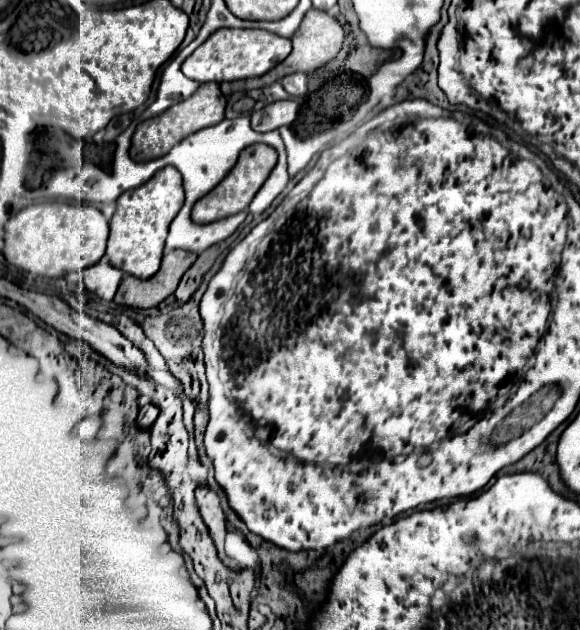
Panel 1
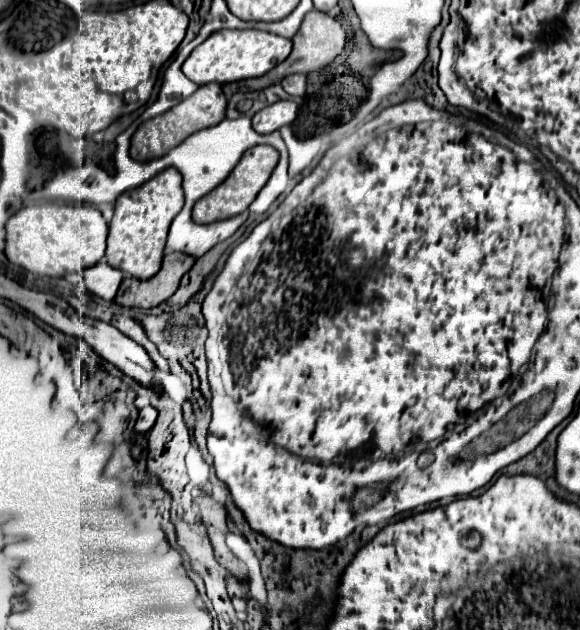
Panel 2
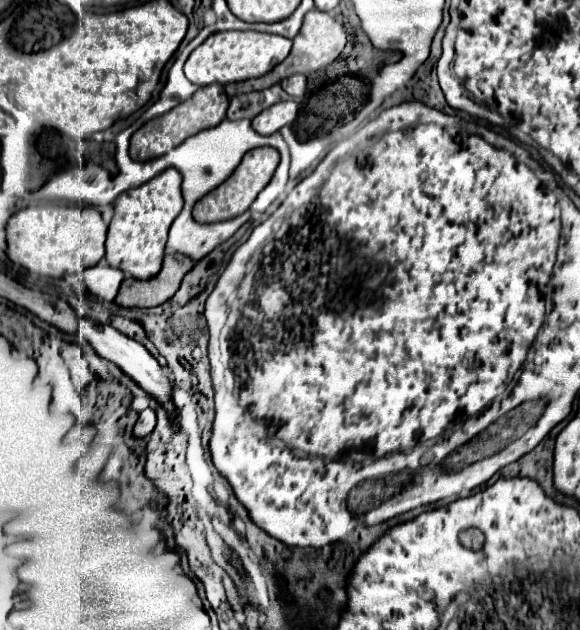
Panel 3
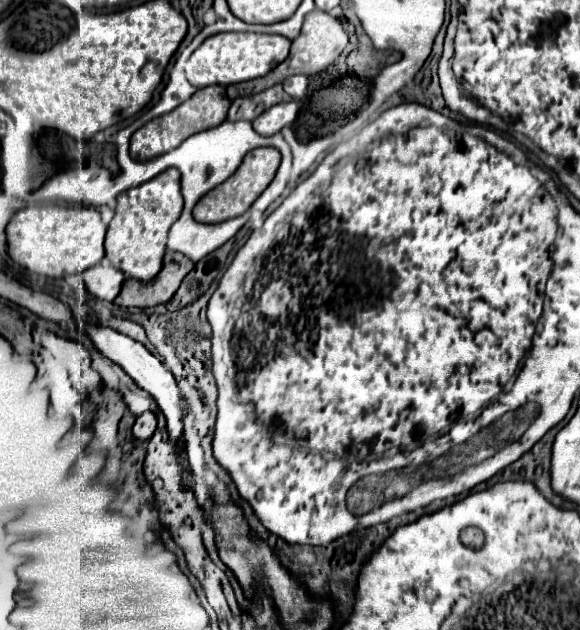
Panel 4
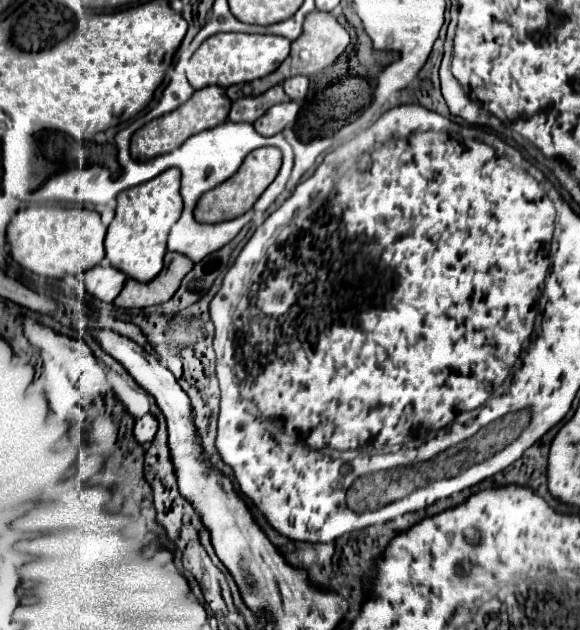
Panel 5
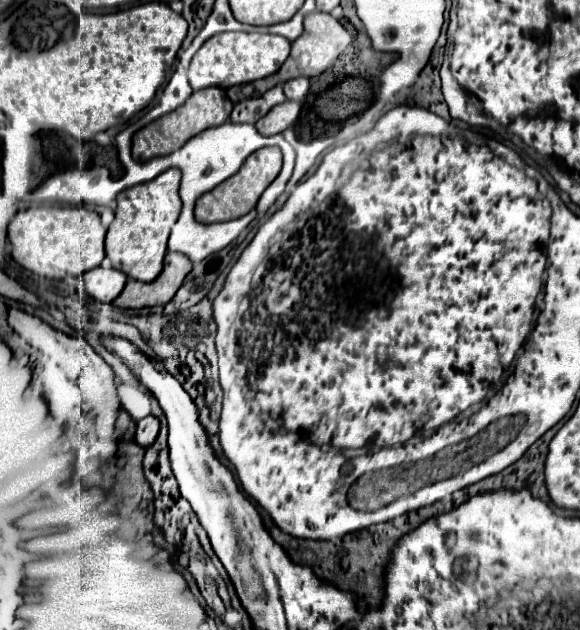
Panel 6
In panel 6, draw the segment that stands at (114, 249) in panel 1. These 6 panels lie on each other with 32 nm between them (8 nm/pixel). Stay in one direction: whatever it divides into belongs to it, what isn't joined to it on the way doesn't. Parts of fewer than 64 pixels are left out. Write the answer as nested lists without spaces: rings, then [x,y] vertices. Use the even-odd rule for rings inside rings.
[[[170,168],[154,180],[128,188],[118,196],[116,218],[112,220],[106,234],[106,256],[110,258],[116,270],[126,272],[129,280],[152,282],[162,272],[168,234],[174,222],[178,220],[182,208],[178,188],[180,170]]]

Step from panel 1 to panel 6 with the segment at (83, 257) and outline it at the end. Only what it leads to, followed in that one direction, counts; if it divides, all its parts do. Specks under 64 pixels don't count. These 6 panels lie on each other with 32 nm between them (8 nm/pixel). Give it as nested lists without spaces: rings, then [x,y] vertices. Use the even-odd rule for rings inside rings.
[[[32,206],[20,210],[8,226],[12,258],[22,268],[54,280],[62,280],[64,276],[82,276],[100,266],[104,260],[104,236],[106,228],[102,226],[100,216],[78,206]]]

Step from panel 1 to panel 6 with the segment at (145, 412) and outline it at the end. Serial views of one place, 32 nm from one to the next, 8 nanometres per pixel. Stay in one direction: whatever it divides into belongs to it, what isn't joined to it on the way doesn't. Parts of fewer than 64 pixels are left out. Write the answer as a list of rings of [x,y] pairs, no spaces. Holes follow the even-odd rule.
[[[146,416],[144,420],[140,420],[136,424],[136,442],[142,446],[142,448],[148,448],[154,444],[156,436],[158,436],[158,420],[156,416]]]

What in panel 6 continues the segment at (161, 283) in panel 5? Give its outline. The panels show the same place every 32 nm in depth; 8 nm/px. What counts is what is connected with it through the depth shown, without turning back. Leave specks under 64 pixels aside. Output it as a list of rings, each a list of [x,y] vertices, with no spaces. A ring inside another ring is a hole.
[[[168,252],[164,258],[164,270],[154,282],[146,284],[138,280],[128,280],[124,292],[120,292],[120,296],[112,304],[118,308],[146,308],[168,304],[190,270],[192,262],[184,254]]]

